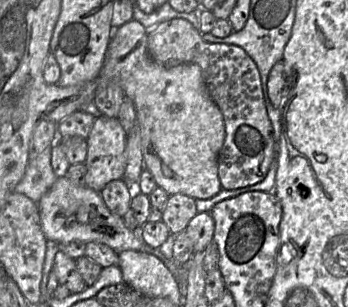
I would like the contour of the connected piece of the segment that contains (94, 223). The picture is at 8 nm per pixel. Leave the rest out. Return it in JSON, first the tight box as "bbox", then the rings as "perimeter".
{"bbox":[37,176,145,253],"perimeter":[[[66,176],[56,178],[37,206],[42,230],[47,240],[58,244],[72,241],[97,242],[109,246],[117,253],[126,250],[143,250],[145,247],[139,231],[127,228],[123,218],[108,209],[100,192],[86,185],[77,185]]]}

